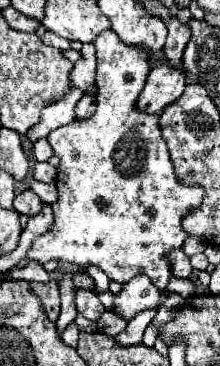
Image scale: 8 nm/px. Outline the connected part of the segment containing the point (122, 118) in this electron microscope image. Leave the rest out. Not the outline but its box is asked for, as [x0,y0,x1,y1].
[16,31,204,291]

